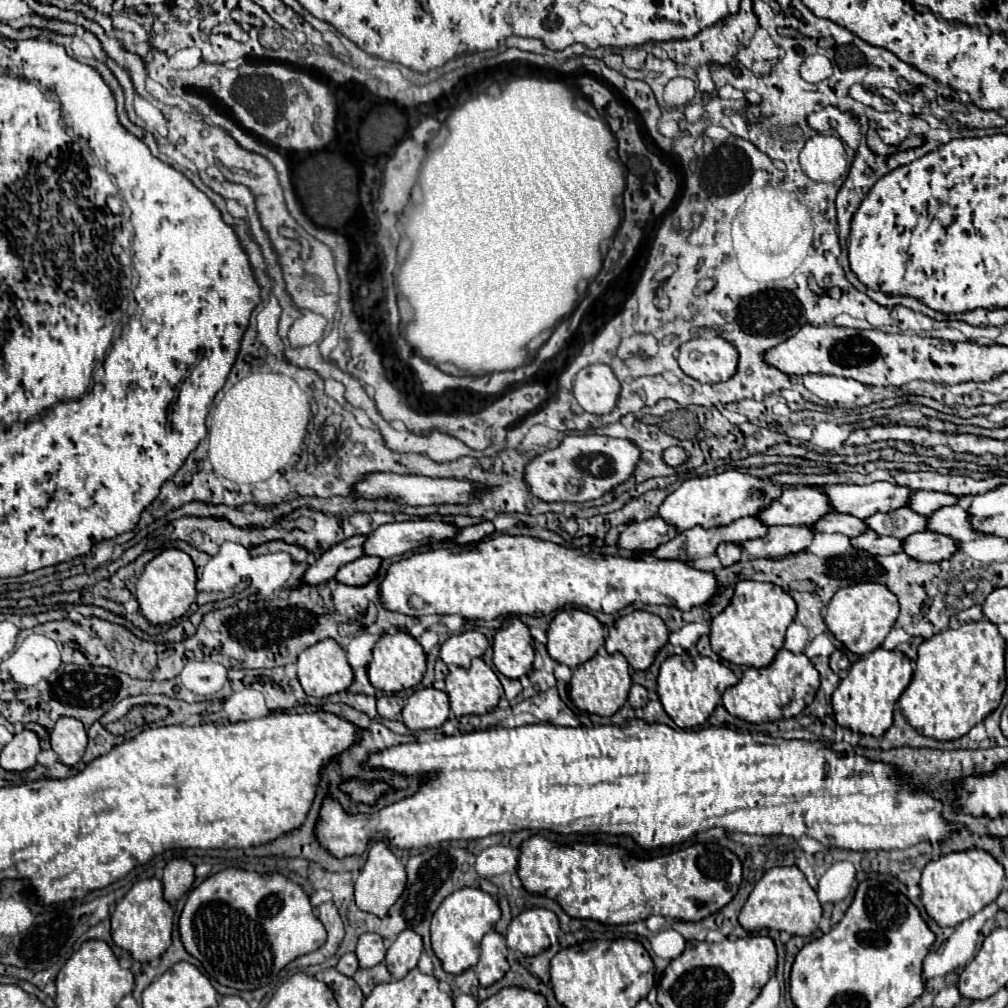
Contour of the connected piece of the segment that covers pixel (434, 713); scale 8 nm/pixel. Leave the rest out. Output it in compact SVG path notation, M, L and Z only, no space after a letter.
M435 687L417 689L403 707L403 723L411 731L441 727L449 717L449 697Z

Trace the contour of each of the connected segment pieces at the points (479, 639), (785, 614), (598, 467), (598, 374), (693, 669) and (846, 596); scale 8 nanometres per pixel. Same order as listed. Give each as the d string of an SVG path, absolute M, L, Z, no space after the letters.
M465 631L459 635L451 635L441 645L441 659L445 665L469 667L473 657L481 657L487 649L487 637L479 631Z
M739 581L731 603L711 621L711 649L725 661L747 667L765 667L783 647L785 631L795 617L795 601L775 583Z
M567 435L555 449L535 455L525 465L525 485L541 501L583 503L599 499L619 483L625 483L639 461L639 449L627 439L601 435Z
M589 365L581 369L573 383L577 403L593 415L607 415L619 397L619 381L609 365Z
M687 653L669 655L661 663L661 669L659 669L657 695L659 695L667 715L675 721L675 725L681 729L691 729L691 727L703 725L709 719L713 709L721 701L723 691L735 683L737 683L735 673L719 661L713 661L703 655L697 655L691 659Z
M857 583L851 587L843 587L833 595L831 603L827 605L825 623L827 623L827 629L835 635L835 639L841 641L851 653L865 655L883 643L885 635L895 625L897 615L899 615L899 601L887 589L887 585Z

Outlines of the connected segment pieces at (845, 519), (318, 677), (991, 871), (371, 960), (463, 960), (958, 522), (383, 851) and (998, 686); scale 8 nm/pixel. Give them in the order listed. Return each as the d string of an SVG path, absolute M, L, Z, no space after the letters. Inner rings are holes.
M827 513L825 517L821 517L821 521L817 521L813 525L813 529L817 533L843 533L847 537L857 537L861 533L865 533L869 527L865 525L863 519L847 515L847 513Z
M335 639L319 641L297 659L297 677L311 697L327 697L345 691L353 683L353 669Z
M967 849L967 851L951 851L941 855L935 861L929 861L921 875L921 901L929 917L937 921L941 927L955 927L981 911L985 905L997 899L1003 889L1005 869L1003 865L985 849Z
M363 933L359 937L355 955L357 955L361 967L375 967L377 963L381 963L385 959L383 937L377 933Z
M465 887L445 897L445 901L439 905L431 921L431 945L435 955L441 959L443 969L447 973L463 973L465 969L473 967L481 957L479 943L483 935L493 931L499 917L501 917L501 909L497 901L481 889Z
M951 505L951 507L943 507L935 511L929 517L929 531L949 535L955 541L983 539L985 533L973 533L973 529L969 529L969 517L965 517L965 511L967 509L959 505Z
M383 841L373 843L373 847L369 849L369 857L365 861L365 867L361 869L361 873L359 873L357 881L355 881L355 901L357 901L357 907L361 911L373 913L377 917L385 917L389 907L403 893L405 881L407 881L407 875L405 875L405 865L401 863L401 859L397 859Z
M973 621L961 623L957 629L945 629L931 639L925 639L919 645L917 669L909 687L899 697L899 707L909 725L921 735L951 741L969 733L969 729L983 721L991 711L995 711L1005 693L1005 661L1007 642L997 631L997 625L991 621Z

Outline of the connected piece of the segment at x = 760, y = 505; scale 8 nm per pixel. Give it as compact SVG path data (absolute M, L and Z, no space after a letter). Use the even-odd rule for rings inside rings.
M727 469L723 473L715 473L709 477L693 477L687 479L675 489L659 507L659 517L663 517L667 523L675 525L677 529L685 531L695 525L701 525L705 529L709 527L721 527L729 525L731 521L739 517L747 517L753 513L759 513L769 505L769 501L777 501L781 497L783 487L773 483L771 479L759 479L747 473L741 473L737 469Z

